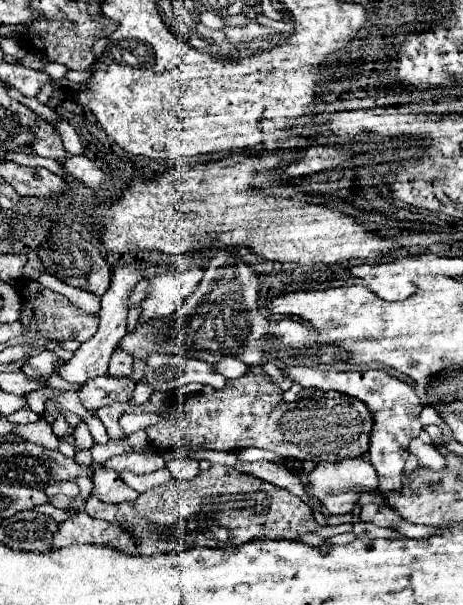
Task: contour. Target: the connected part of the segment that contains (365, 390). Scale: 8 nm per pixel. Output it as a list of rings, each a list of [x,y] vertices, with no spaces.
[[[289,361],[285,363],[279,363],[281,369],[285,371],[287,377],[291,377],[291,381],[299,383],[301,387],[317,387],[321,391],[339,391],[339,393],[345,393],[349,397],[355,397],[359,401],[363,401],[367,405],[367,409],[371,411],[373,415],[373,429],[371,429],[371,445],[369,445],[369,461],[373,463],[375,471],[377,471],[377,477],[379,477],[379,491],[385,493],[385,491],[401,491],[401,477],[403,477],[403,465],[405,465],[405,459],[409,457],[407,453],[407,447],[409,447],[409,441],[419,437],[421,433],[421,423],[419,423],[419,413],[423,409],[419,397],[415,395],[415,389],[391,375],[387,375],[385,371],[325,371],[325,369],[335,369],[335,367],[321,367],[321,365],[299,365],[299,363],[291,363],[287,365]]]

